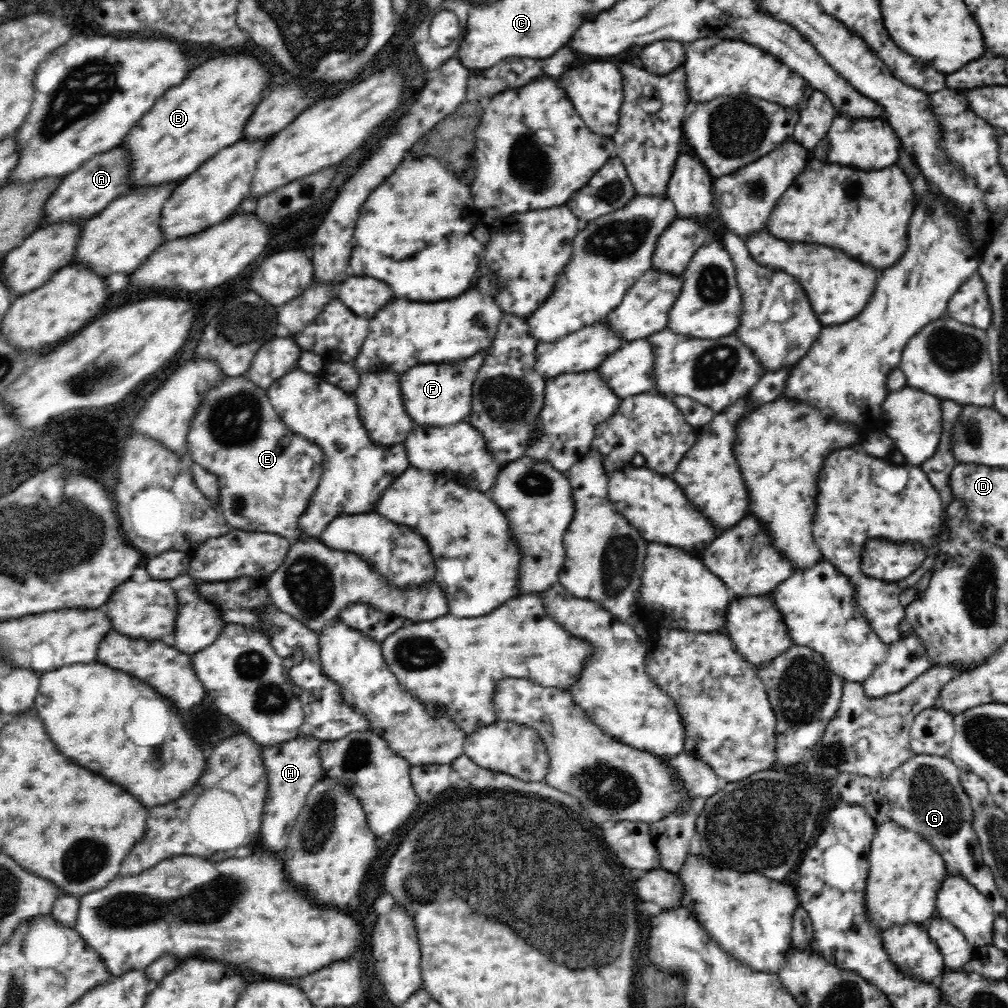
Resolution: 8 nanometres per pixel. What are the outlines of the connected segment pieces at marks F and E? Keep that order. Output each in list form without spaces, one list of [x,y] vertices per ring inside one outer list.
[[[490,347],[460,360],[438,362],[438,364],[418,364],[406,370],[402,378],[404,407],[416,425],[443,427],[468,419],[472,412],[473,382],[479,373]]]
[[[244,376],[224,378],[220,384],[216,384],[212,390],[208,390],[208,392],[206,392],[206,396],[204,396],[204,401],[202,402],[202,408],[204,408],[204,406],[212,409],[211,414],[213,416],[210,418],[197,418],[197,414],[195,415],[195,417],[191,420],[187,446],[190,453],[192,453],[192,459],[194,459],[195,464],[200,464],[200,466],[202,466],[202,468],[206,468],[208,472],[216,474],[216,484],[219,487],[220,509],[222,510],[222,515],[225,518],[226,523],[230,527],[240,527],[242,530],[246,530],[247,532],[272,532],[291,541],[302,539],[305,536],[305,533],[300,529],[299,518],[302,516],[302,512],[306,511],[306,506],[310,503],[310,498],[312,498],[312,496],[316,493],[316,489],[319,485],[323,473],[322,449],[318,445],[315,445],[305,439],[302,435],[293,433],[277,415],[277,412],[274,410],[274,407],[268,398],[267,391],[262,388],[258,388],[256,384],[250,382],[248,379],[244,378]]]

